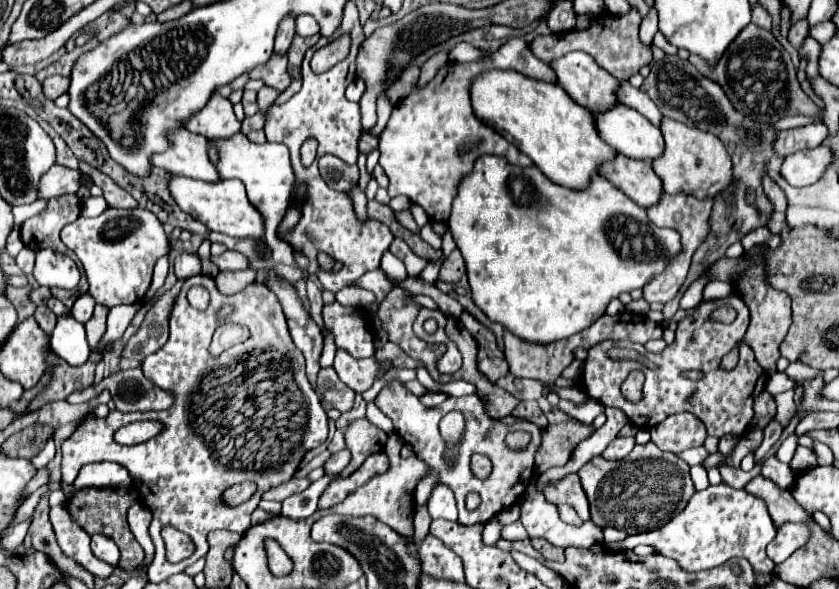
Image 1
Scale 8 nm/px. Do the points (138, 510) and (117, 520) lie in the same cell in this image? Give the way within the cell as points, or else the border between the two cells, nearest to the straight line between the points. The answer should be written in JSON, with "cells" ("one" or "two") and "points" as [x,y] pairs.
{"cells":"two","points":[[138,502],[128,510],[128,524],[135,539],[144,549],[145,558],[141,567]]}

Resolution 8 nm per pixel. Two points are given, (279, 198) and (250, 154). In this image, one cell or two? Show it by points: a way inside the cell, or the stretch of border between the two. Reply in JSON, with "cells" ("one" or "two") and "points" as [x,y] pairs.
{"cells":"one","points":[[264,176]]}

